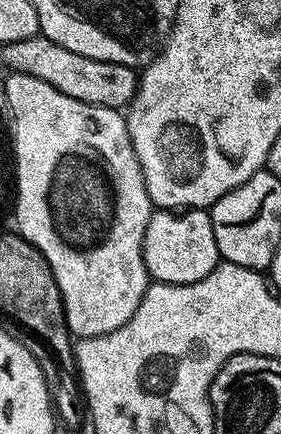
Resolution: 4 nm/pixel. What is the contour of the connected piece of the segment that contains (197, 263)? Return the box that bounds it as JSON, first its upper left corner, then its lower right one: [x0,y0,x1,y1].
[141,209,221,283]

